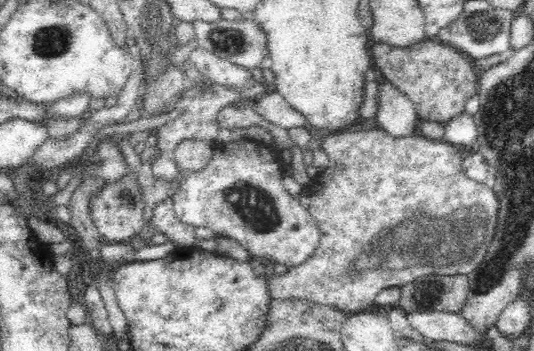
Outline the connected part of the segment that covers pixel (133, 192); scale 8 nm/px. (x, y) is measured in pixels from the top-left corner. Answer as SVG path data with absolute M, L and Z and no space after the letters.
M126 175L116 182L108 182L108 187L100 189L100 193L91 197L90 213L102 241L109 243L127 243L144 227L144 196L142 187L133 175Z

